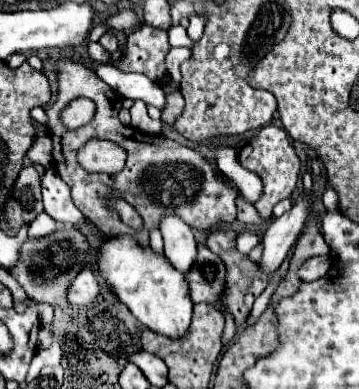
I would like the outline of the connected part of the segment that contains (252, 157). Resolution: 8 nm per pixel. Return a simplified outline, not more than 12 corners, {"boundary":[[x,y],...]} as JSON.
{"boundary":[[263,126],[239,164],[263,180],[255,208],[271,218],[291,198],[299,158],[283,128]]}

